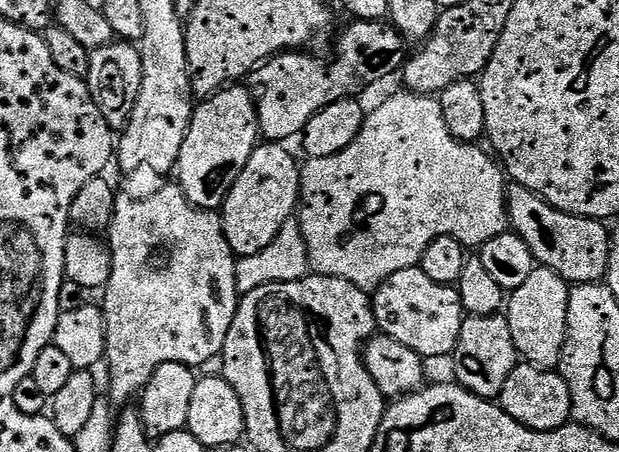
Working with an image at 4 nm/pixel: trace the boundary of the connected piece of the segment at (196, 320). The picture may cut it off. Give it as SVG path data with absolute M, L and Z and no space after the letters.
M172 182L141 200L117 195L114 218L106 233L106 243L112 252L113 273L102 289L108 388L106 392L113 409L120 410L132 395L143 393L146 374L151 374L166 362L189 366L214 361L221 355L227 331L234 322L238 305L236 291L237 255L226 242L221 213L196 208L188 201L179 183Z

